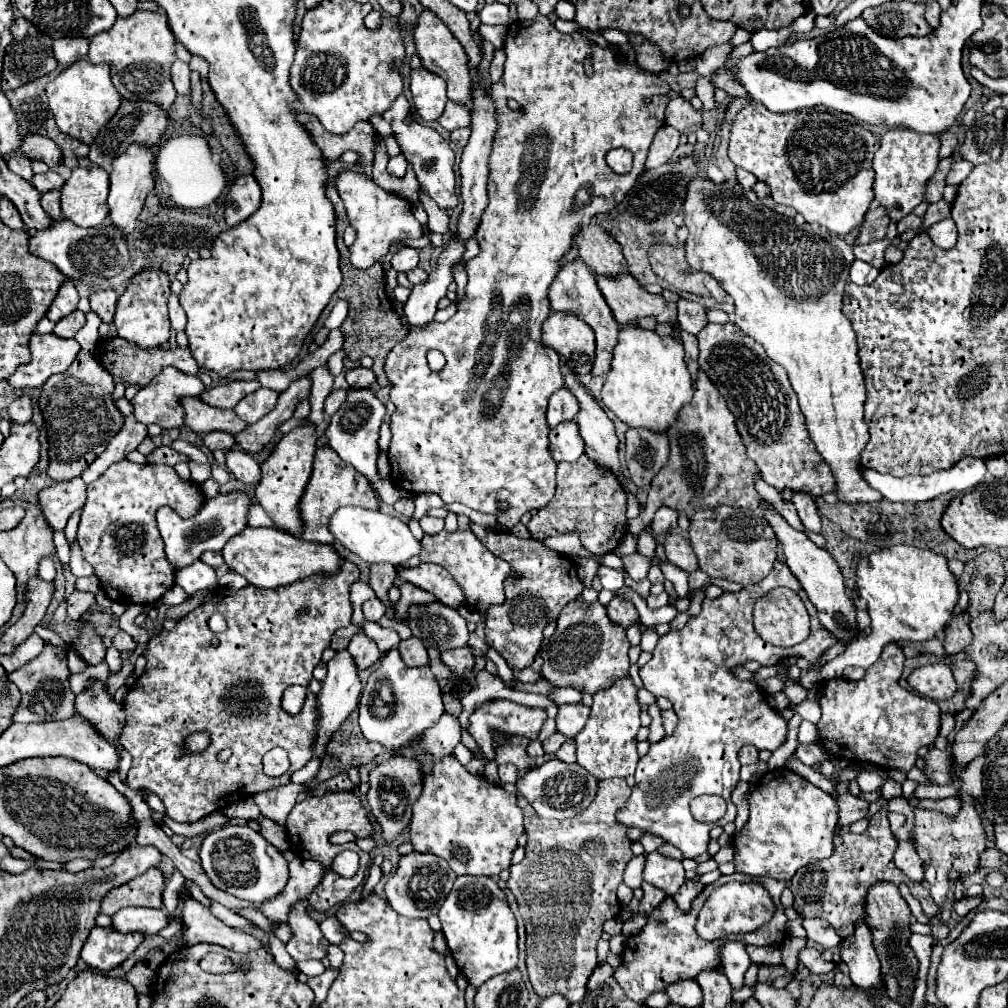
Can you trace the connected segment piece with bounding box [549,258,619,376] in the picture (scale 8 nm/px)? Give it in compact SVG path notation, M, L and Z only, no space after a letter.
M575 258L573 262L567 262L557 278L553 280L551 288L549 288L549 302L551 302L551 308L555 312L569 312L569 314L575 314L579 316L581 320L585 320L593 332L595 332L595 338L597 338L597 358L595 358L595 364L593 364L593 370L591 374L593 376L601 376L601 374L607 374L609 372L609 364L613 360L613 348L617 344L617 336L619 336L619 324L613 316L613 312L609 310L609 304L603 300L603 294L599 292L599 286L597 286L597 280L595 280L595 274L589 270L589 266Z

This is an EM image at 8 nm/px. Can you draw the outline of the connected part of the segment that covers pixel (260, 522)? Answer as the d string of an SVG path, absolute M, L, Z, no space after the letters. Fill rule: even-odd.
M257 502L251 504L251 512L247 512L247 518L249 518L249 526L273 526L275 528L267 512L263 512L263 508Z

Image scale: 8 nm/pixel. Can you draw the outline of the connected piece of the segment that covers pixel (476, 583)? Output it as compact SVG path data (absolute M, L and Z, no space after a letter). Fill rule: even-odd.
M455 530L455 532L437 532L435 536L423 536L423 552L419 554L421 562L433 562L447 568L453 580L463 588L465 602L473 610L485 612L493 604L503 604L503 580L513 574L509 564L497 556L493 556L471 530Z

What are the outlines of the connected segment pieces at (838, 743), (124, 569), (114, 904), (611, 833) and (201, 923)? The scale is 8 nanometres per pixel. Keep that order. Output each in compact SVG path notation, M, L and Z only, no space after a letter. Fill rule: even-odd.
M887 644L881 658L861 680L833 678L823 682L819 698L821 720L817 728L825 748L833 756L875 764L885 770L909 772L917 762L919 748L935 742L941 726L941 710L937 702L899 686L903 664L903 650L897 644Z
M121 460L87 486L87 502L79 522L79 546L111 600L121 604L151 604L175 584L175 572L165 558L155 512L167 504L179 516L191 518L199 512L203 502L205 494L201 484L181 480L173 466L165 464L139 466Z
M149 868L145 874L129 880L113 888L103 904L101 912L113 916L119 908L125 906L145 906L145 908L161 908L163 906L163 890L165 890L165 876L159 868Z
M623 778L601 780L595 802L583 814L563 822L541 818L523 796L517 796L517 804L523 810L525 818L527 854L523 862L509 868L511 878L507 882L507 888L515 894L519 914L527 928L527 974L539 998L561 994L569 1004L575 1004L585 996L585 984L597 964L597 942L603 934L603 922L617 916L621 910L617 888L623 882L625 864L633 858L625 828L615 820L617 810L625 806L629 796L631 788Z
M189 898L183 906L183 920L187 924L187 942L183 944L199 944L199 942L211 942L219 944L223 948L229 948L239 954L247 954L251 950L265 948L255 936L225 926L219 918L215 918L203 904Z

